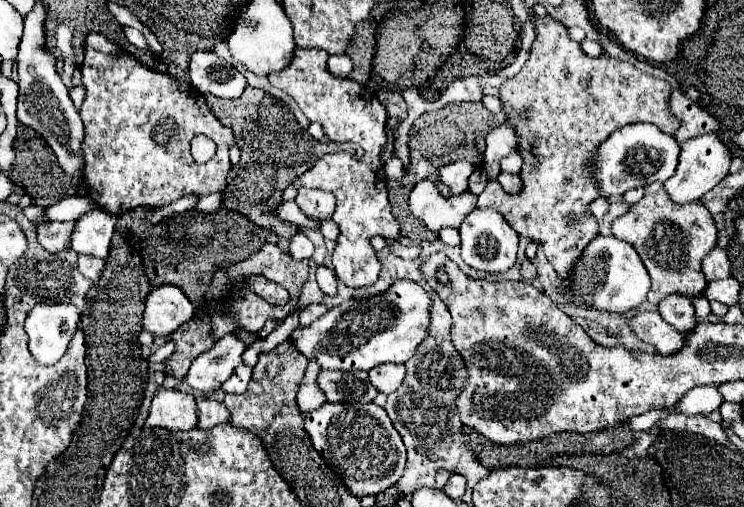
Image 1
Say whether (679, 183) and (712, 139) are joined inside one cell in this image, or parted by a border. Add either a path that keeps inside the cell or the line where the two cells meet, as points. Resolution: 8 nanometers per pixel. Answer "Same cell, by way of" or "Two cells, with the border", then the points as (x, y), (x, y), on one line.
Same cell, by way of (690, 158)

